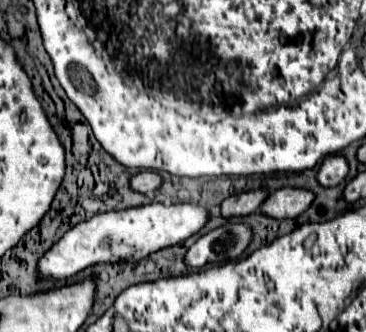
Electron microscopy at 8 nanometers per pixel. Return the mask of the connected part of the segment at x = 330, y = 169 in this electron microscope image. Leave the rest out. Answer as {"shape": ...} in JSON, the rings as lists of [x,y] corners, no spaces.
{"shape":[[[327,156],[319,168],[317,182],[325,188],[331,188],[331,186],[337,186],[339,182],[343,182],[347,172],[349,172],[349,166],[343,156]]]}

